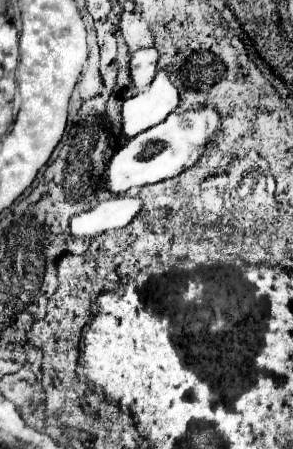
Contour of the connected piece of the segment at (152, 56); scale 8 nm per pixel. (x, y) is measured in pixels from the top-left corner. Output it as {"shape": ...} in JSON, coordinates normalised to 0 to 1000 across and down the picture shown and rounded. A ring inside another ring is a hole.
{"shape":[[[529,102],[481,107],[447,125],[447,174],[468,196],[522,183],[536,165],[536,138],[543,138],[543,116]]]}

